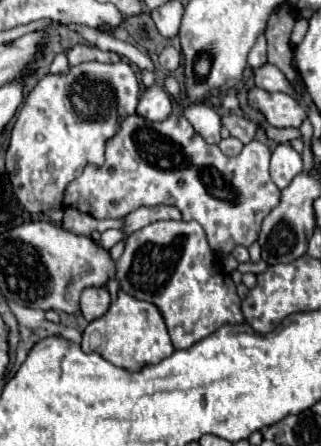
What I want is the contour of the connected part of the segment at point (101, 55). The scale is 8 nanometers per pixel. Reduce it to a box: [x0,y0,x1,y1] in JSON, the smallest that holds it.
[68,46,120,66]

